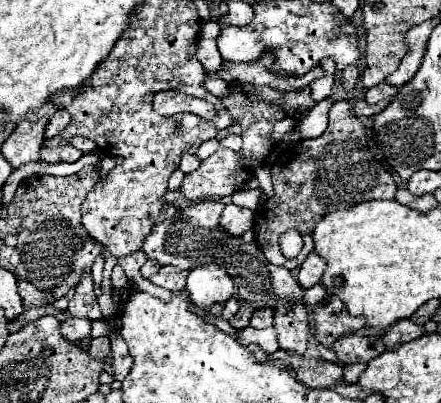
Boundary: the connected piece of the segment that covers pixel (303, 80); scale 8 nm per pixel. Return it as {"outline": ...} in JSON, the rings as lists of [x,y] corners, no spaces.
{"outline":[[[261,56],[261,60],[253,60],[253,64],[229,64],[217,74],[227,82],[247,82],[257,86],[271,86],[279,92],[289,92],[309,86],[325,72],[323,68],[311,68],[305,76],[281,76],[279,72],[273,72],[273,56]]]}

